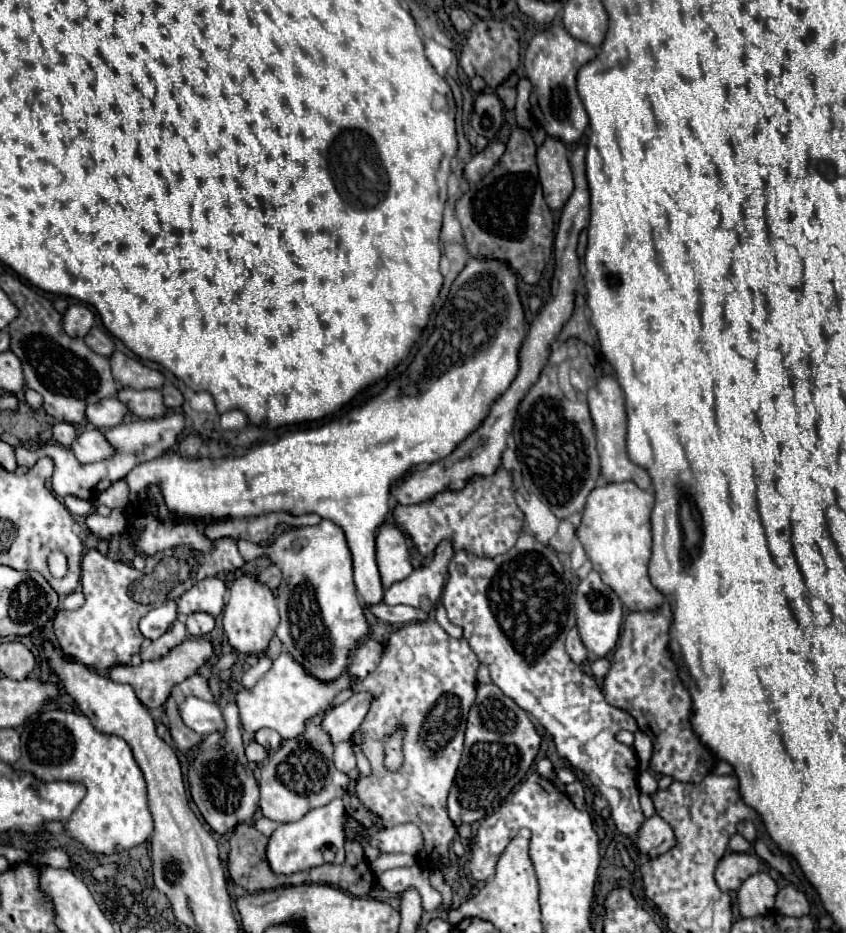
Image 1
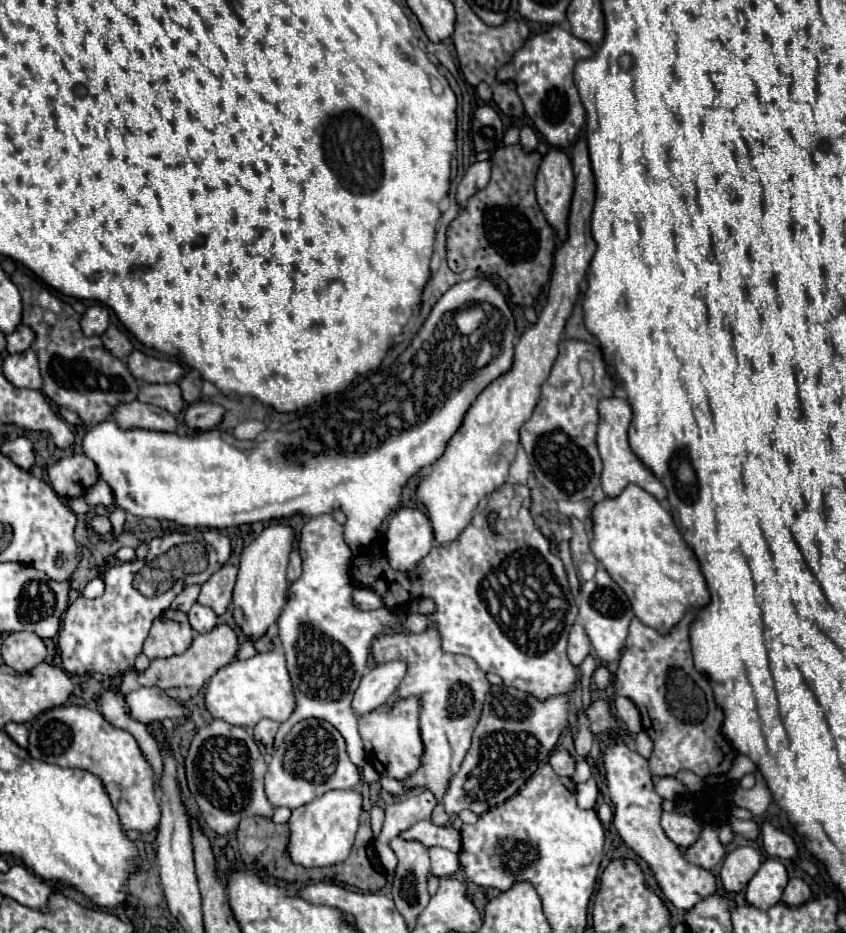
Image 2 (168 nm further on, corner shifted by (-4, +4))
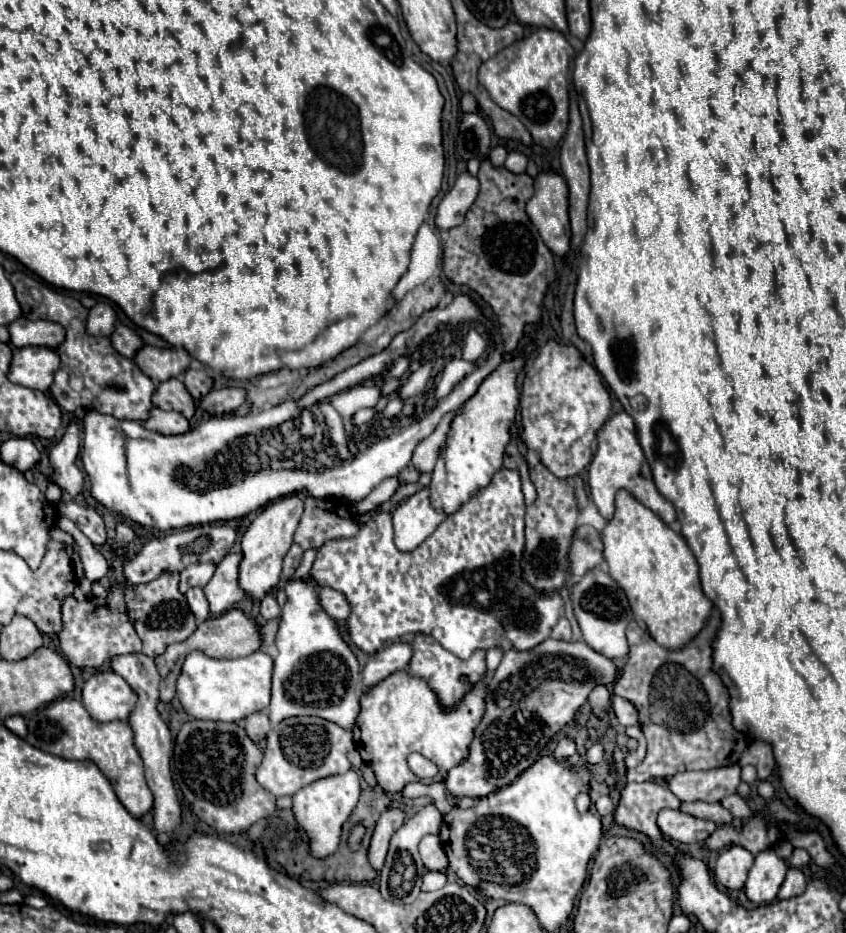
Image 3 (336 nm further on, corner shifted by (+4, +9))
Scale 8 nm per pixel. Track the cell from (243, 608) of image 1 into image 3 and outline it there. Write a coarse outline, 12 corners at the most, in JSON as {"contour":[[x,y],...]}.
{"contour":[[285,496],[243,534],[239,588],[261,602],[281,580],[281,562],[303,514]]}

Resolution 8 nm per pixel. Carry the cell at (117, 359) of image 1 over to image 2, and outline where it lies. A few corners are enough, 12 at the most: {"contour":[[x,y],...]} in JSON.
{"contour":[[141,351],[127,357],[129,371],[145,383],[177,383],[183,367]]}

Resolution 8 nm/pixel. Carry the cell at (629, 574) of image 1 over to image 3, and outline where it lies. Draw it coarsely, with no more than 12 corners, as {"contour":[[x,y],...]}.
{"contour":[[631,492],[601,532],[635,622],[681,648],[713,602],[697,560]]}

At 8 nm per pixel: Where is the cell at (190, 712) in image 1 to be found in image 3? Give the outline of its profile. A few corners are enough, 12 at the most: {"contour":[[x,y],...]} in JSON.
{"contour":[[115,672],[83,684],[83,706],[99,722],[127,722],[137,692]]}

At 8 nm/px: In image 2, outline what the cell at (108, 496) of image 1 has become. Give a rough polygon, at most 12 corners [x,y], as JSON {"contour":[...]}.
{"contour":[[105,481],[91,485],[87,505],[111,505],[113,493]]}

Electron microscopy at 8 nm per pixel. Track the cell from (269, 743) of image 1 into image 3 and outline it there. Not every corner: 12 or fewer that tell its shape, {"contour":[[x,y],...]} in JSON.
{"contour":[[265,712],[245,718],[245,732],[253,742],[263,742],[271,722]]}

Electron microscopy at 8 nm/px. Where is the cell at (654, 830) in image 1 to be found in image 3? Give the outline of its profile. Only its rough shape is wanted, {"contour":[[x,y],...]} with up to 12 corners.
{"contour":[[665,808],[657,824],[683,844],[705,842],[717,828],[681,810]]}

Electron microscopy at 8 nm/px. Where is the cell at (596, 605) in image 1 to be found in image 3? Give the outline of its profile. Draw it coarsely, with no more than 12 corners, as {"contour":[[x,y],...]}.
{"contour":[[601,568],[573,586],[585,642],[607,658],[627,656],[631,608]]}

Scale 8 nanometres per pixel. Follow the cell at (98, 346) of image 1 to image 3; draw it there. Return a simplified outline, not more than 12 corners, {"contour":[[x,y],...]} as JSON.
{"contour":[[117,324],[111,338],[119,354],[133,358],[143,346],[131,328]]}

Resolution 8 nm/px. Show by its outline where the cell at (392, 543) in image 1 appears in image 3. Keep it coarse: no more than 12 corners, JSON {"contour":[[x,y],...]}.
{"contour":[[429,490],[393,510],[395,546],[415,550],[445,518]]}

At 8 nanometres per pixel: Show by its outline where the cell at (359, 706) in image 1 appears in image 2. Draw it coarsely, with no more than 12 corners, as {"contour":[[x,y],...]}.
{"contour":[[389,661],[361,679],[353,697],[357,715],[395,695],[407,663]]}

